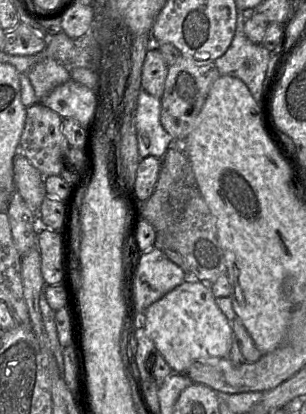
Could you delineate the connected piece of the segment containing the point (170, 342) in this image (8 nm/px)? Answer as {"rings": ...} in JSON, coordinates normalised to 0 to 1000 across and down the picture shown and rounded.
{"rings":[[[608,662],[598,684],[552,703],[516,727],[493,734],[474,751],[471,797],[500,824],[507,841],[526,853],[569,901],[605,901],[621,882],[650,865],[745,865],[761,800],[752,778],[716,746],[680,684],[667,684]]]}

